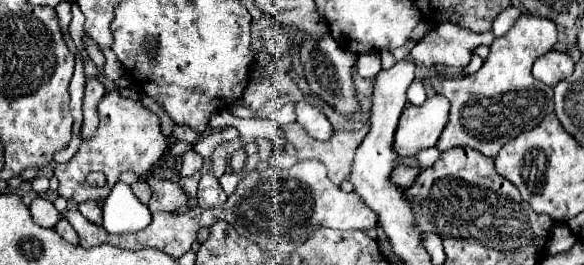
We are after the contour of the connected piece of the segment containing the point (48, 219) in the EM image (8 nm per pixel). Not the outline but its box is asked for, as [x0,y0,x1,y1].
[29,197,61,227]

